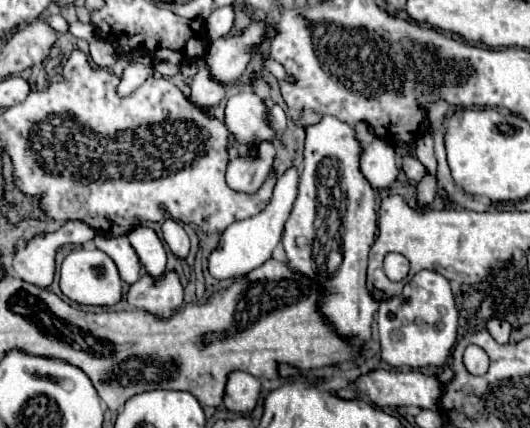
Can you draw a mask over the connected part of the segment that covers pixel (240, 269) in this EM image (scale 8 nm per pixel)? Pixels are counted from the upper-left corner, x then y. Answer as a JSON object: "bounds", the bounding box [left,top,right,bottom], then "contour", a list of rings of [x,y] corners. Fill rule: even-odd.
{"bounds":[209,168,299,280],"contour":[[[289,168],[275,184],[273,190],[273,198],[271,202],[265,206],[265,210],[261,210],[259,214],[233,222],[231,226],[227,226],[219,238],[219,246],[209,254],[209,274],[217,280],[229,280],[229,278],[241,278],[245,274],[249,274],[251,270],[255,270],[257,266],[261,266],[263,262],[267,262],[271,258],[273,248],[277,246],[277,242],[281,240],[281,232],[283,226],[289,218],[291,206],[295,202],[297,196],[297,184],[299,184],[299,176],[295,168]]]}

